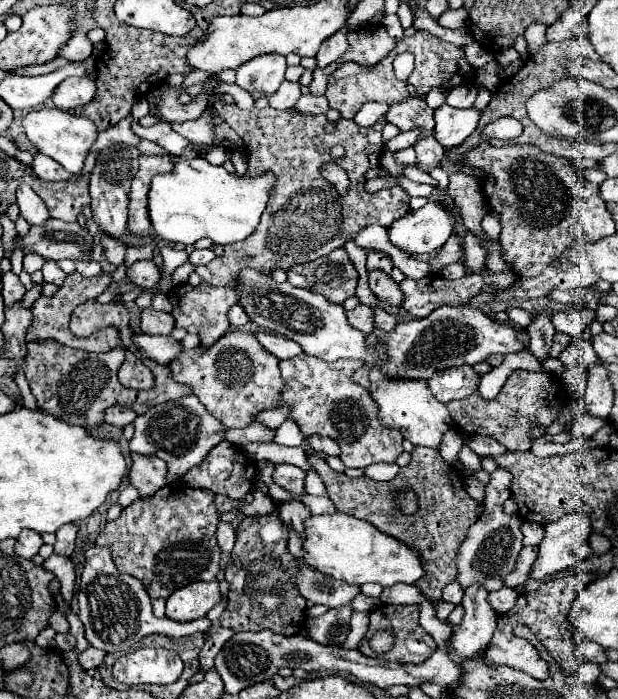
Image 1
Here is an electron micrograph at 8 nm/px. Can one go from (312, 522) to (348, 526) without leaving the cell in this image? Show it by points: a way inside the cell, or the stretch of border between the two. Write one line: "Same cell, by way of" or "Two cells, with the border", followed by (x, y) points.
Same cell, by way of (331, 532)

